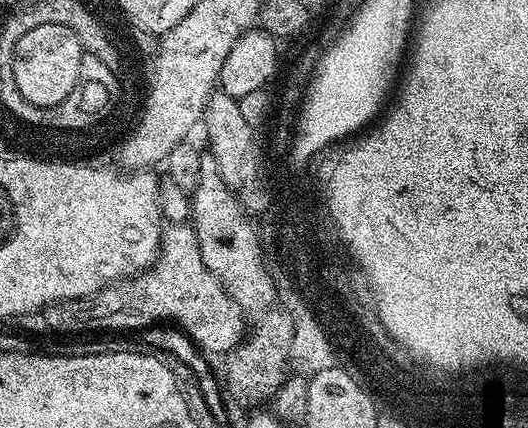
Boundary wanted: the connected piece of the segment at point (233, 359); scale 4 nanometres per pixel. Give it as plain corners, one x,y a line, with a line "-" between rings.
205,157
200,162
198,183
191,192
191,226
197,234
199,253
203,253
203,265
211,269
213,276
224,284
230,296
237,295
243,307
251,311
253,325
257,327
249,343
239,343
230,354
227,375
223,378
228,396
249,405
257,399
275,395
288,378
283,372
283,363
289,343
289,321
275,307
271,295
273,287
263,271
263,265
259,265
261,255
257,241
237,211
242,200
233,196
229,188
232,186
220,175
214,158

